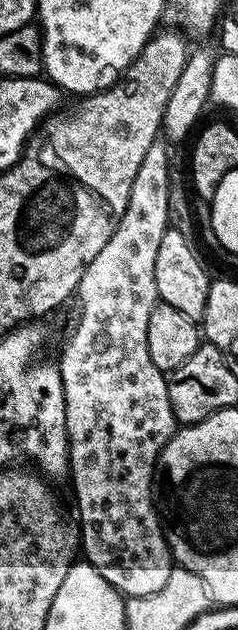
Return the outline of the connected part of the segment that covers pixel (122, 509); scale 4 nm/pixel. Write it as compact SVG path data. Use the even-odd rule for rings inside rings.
M156 139L153 147L145 151L145 159L141 159L141 167L137 170L137 179L133 179L133 191L129 191L129 203L125 207L125 215L121 215L121 223L117 223L117 231L113 231L113 239L101 247L97 259L87 265L85 275L81 279L77 290L78 300L83 300L83 306L79 309L79 318L63 345L63 350L57 356L57 364L61 371L61 383L65 387L65 423L67 424L67 451L69 454L69 482L75 488L75 505L79 508L78 532L81 534L81 553L89 564L97 567L101 575L124 598L144 597L153 595L153 591L161 591L169 580L173 568L171 548L163 537L163 522L159 519L159 513L155 510L155 464L161 455L161 451L169 443L169 439L177 431L177 422L171 404L169 403L169 391L167 390L167 377L159 370L157 363L149 359L149 343L147 332L149 331L149 311L159 301L159 292L155 282L155 268L157 267L157 250L161 248L161 235L169 228L167 216L169 215L169 165L171 154L168 146L162 140Z

